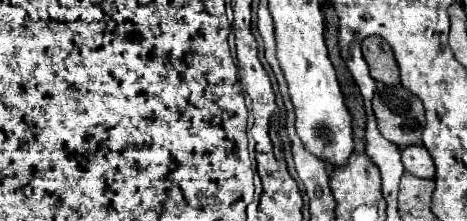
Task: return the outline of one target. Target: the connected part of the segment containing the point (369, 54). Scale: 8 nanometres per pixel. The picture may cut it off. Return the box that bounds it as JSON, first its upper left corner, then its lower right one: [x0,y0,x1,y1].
[362,37,400,85]

